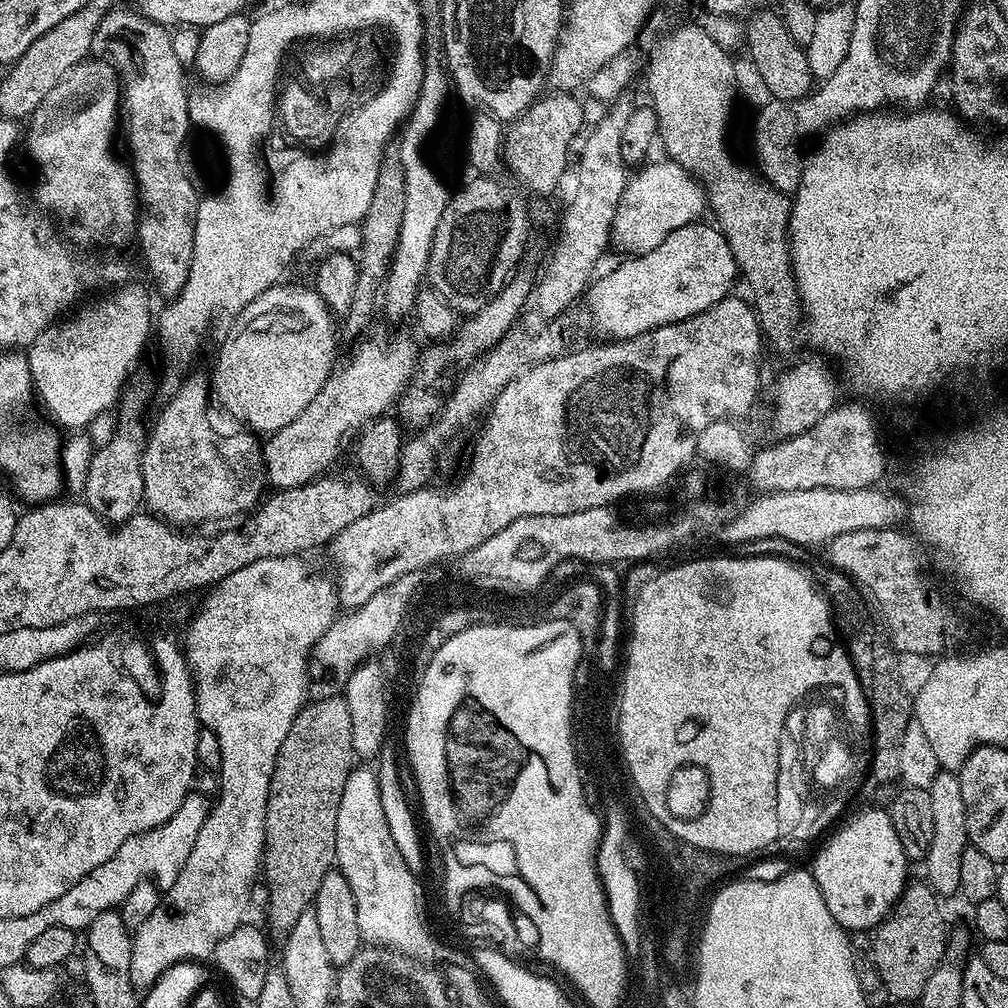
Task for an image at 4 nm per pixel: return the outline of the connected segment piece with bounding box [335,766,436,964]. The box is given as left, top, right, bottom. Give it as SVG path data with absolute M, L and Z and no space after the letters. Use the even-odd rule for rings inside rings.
M356 766L353 767L352 773L346 778L346 786L342 790L342 802L338 802L338 826L336 827L336 862L335 867L350 882L350 890L354 890L354 906L357 906L358 928L361 939L370 946L375 947L393 947L396 951L415 960L417 963L430 964L436 959L434 957L434 944L428 938L424 930L424 921L426 918L426 909L420 905L420 888L416 885L418 876L410 872L402 856L398 854L398 849L394 846L393 835L390 834L389 823L386 822L385 811L382 810L382 795L379 793L379 778L375 771L371 772L371 767Z

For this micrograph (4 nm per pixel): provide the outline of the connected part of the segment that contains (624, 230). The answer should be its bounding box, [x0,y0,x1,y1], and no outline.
[611,158,706,254]

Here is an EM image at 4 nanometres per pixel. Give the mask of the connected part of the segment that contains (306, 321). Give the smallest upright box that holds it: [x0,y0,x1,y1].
[210,282,338,434]

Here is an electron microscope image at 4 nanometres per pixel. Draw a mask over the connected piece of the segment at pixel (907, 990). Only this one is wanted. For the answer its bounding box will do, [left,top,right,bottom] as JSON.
[870,882,949,1001]

